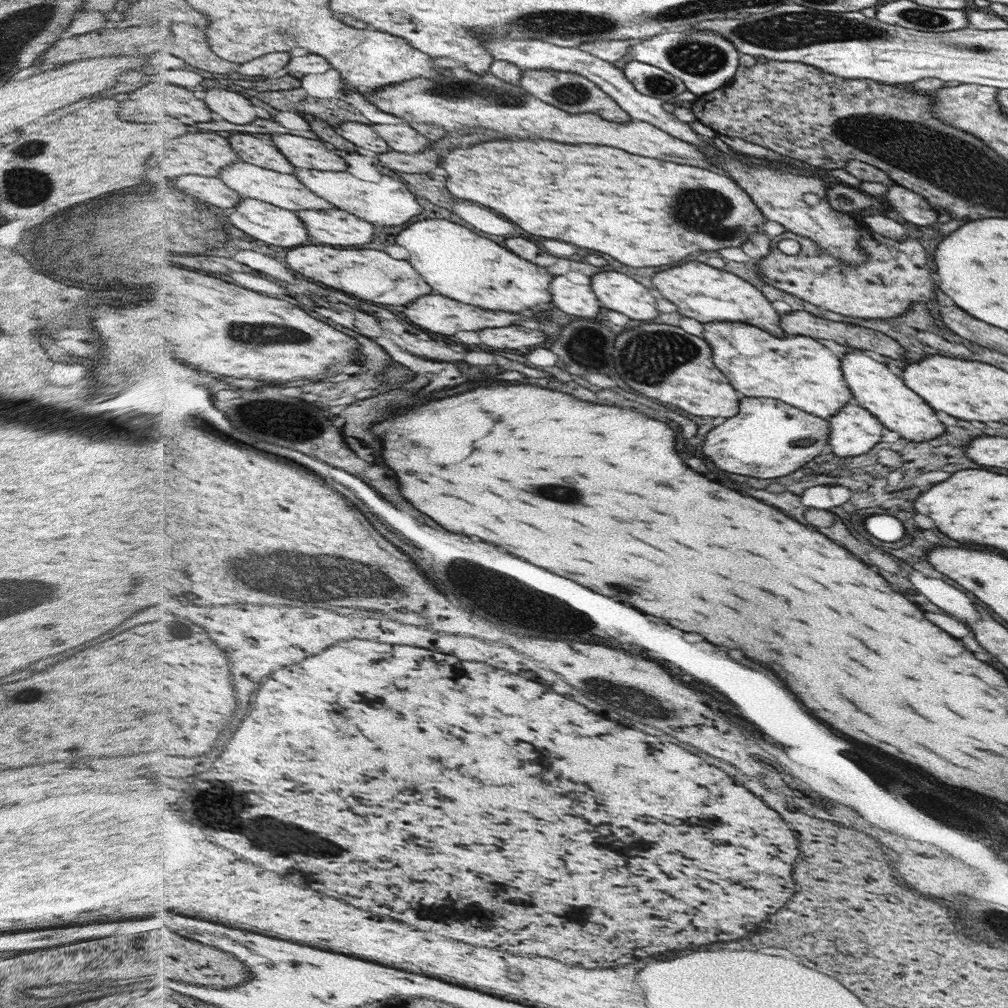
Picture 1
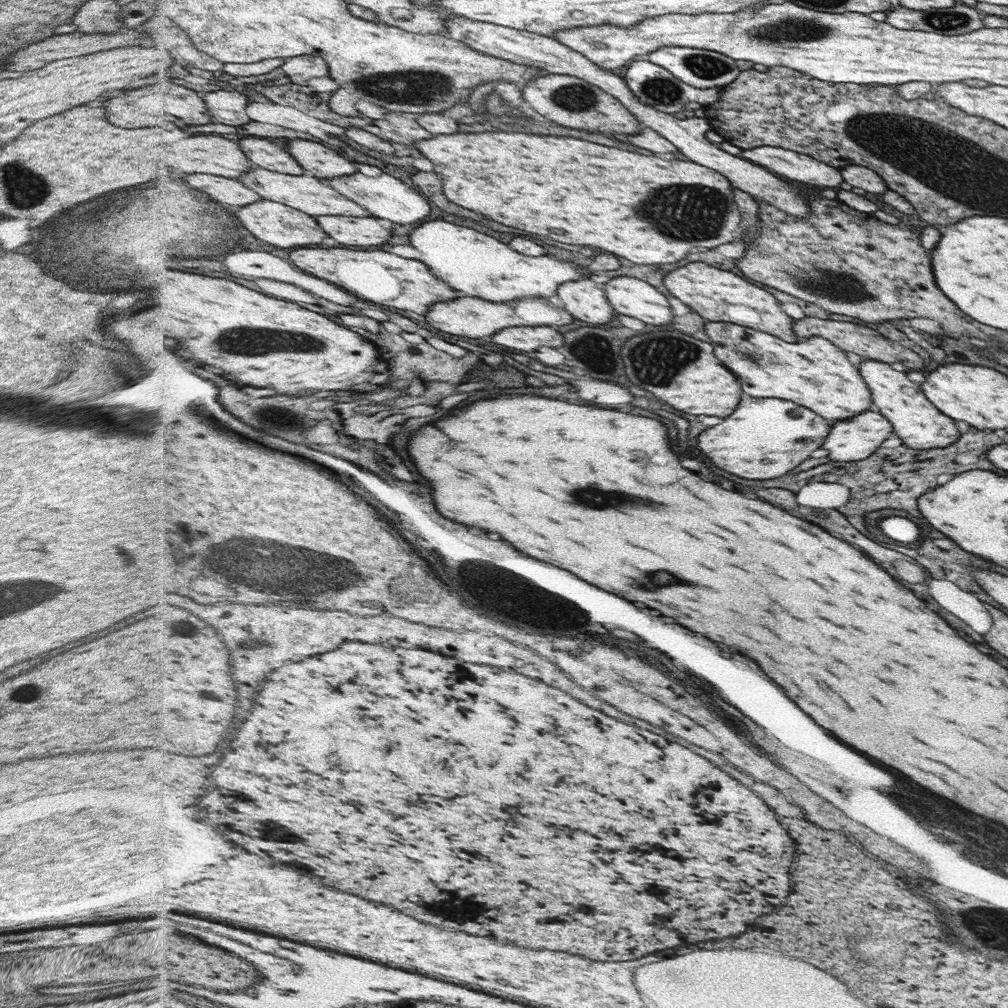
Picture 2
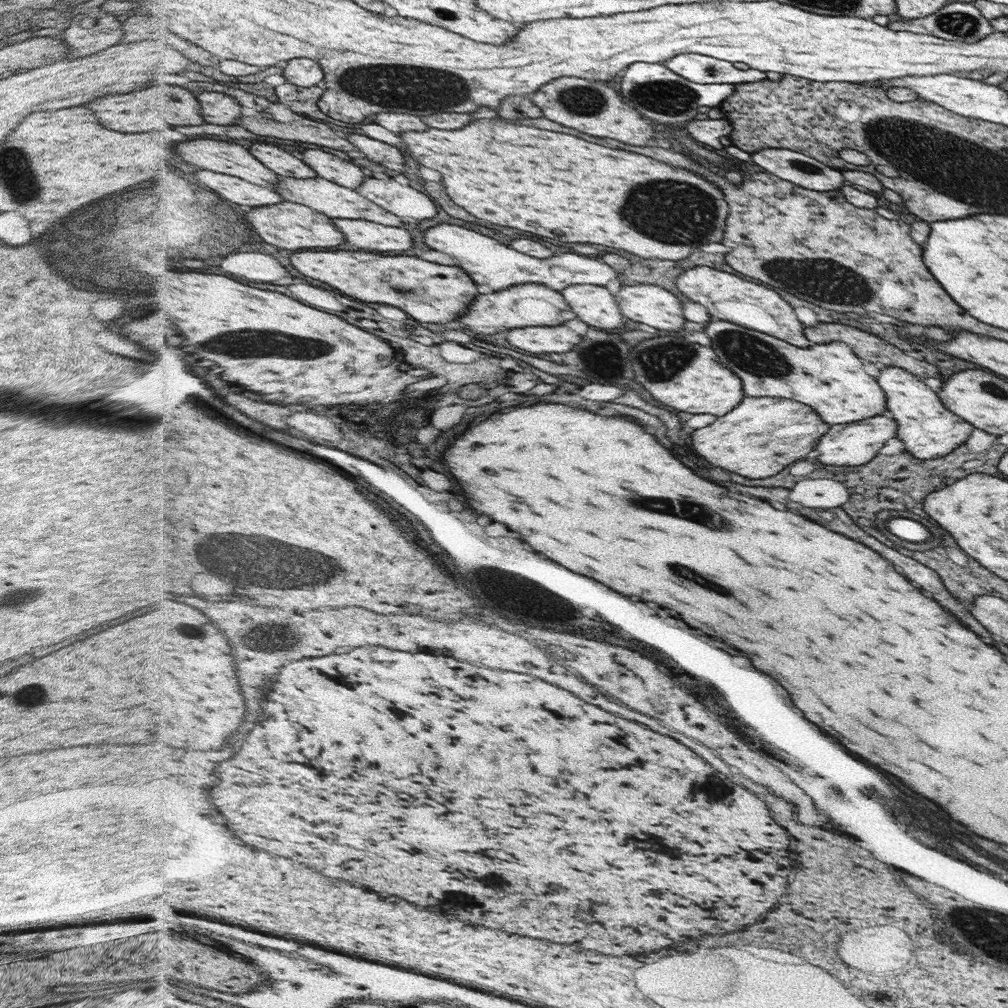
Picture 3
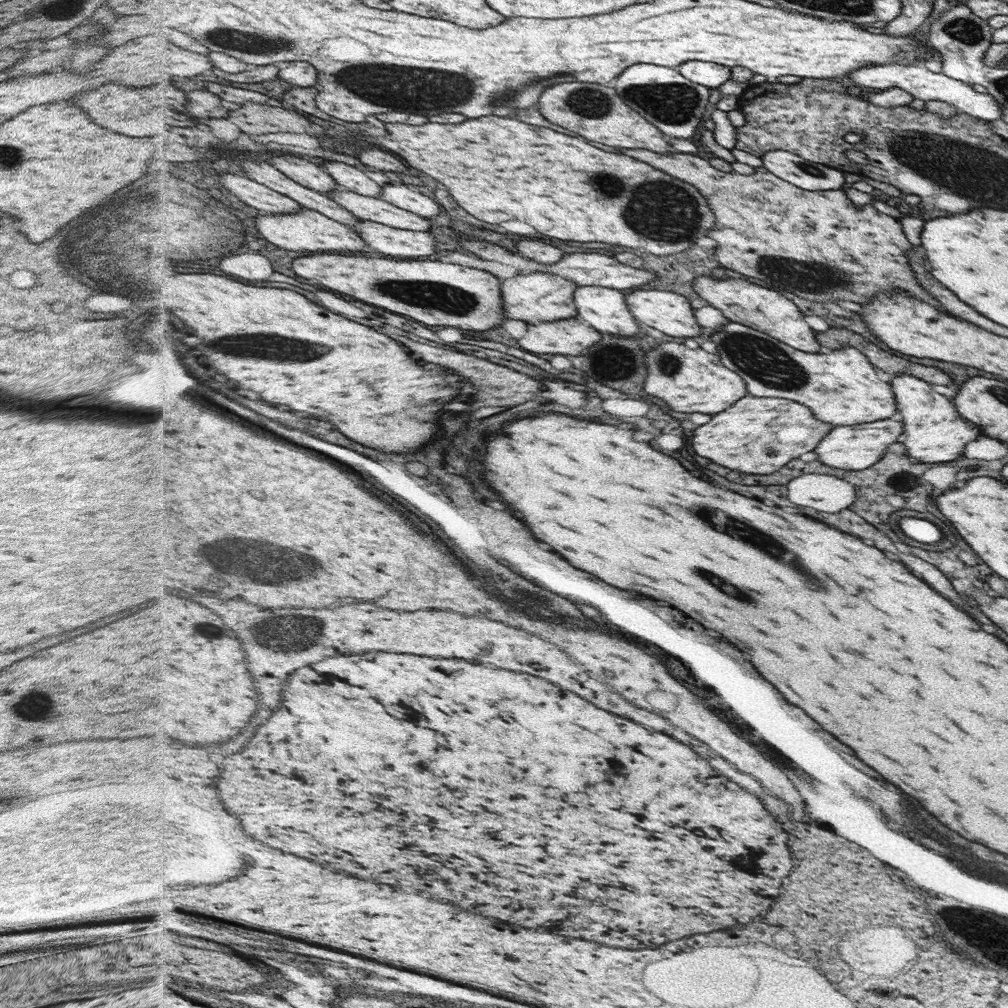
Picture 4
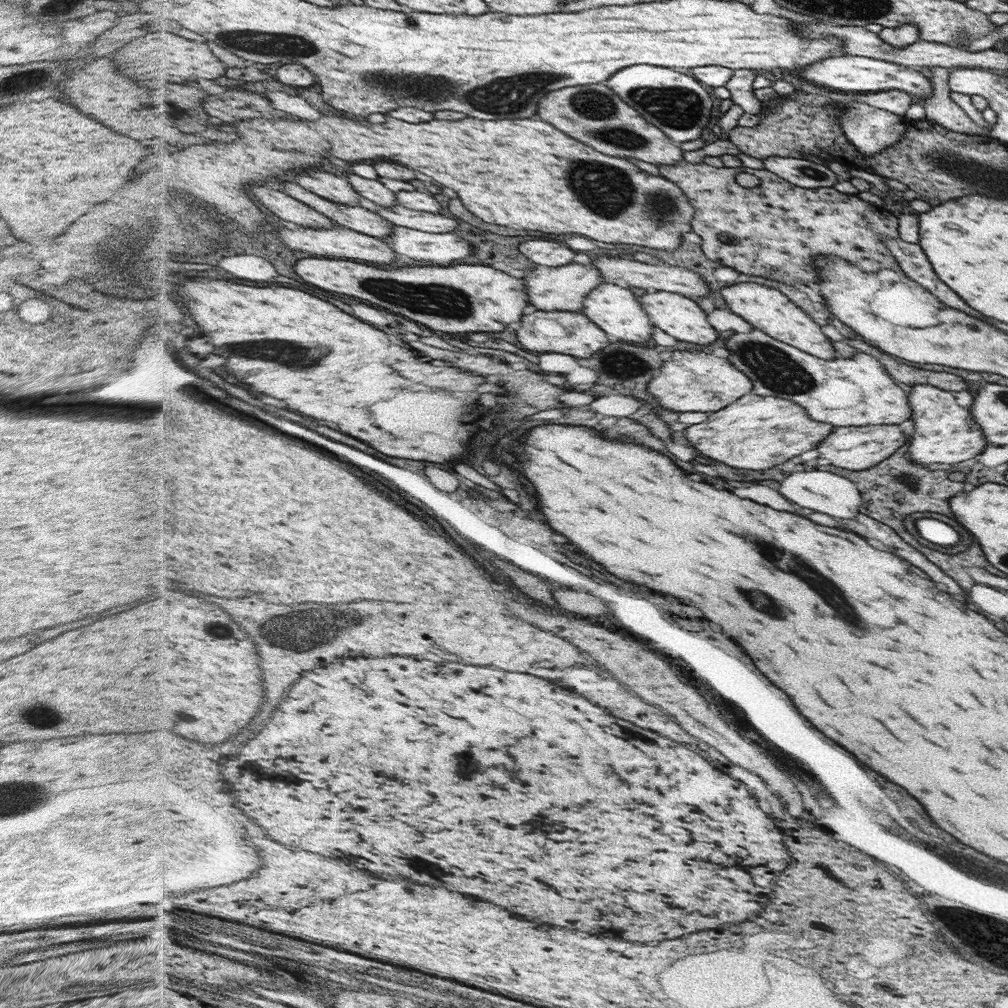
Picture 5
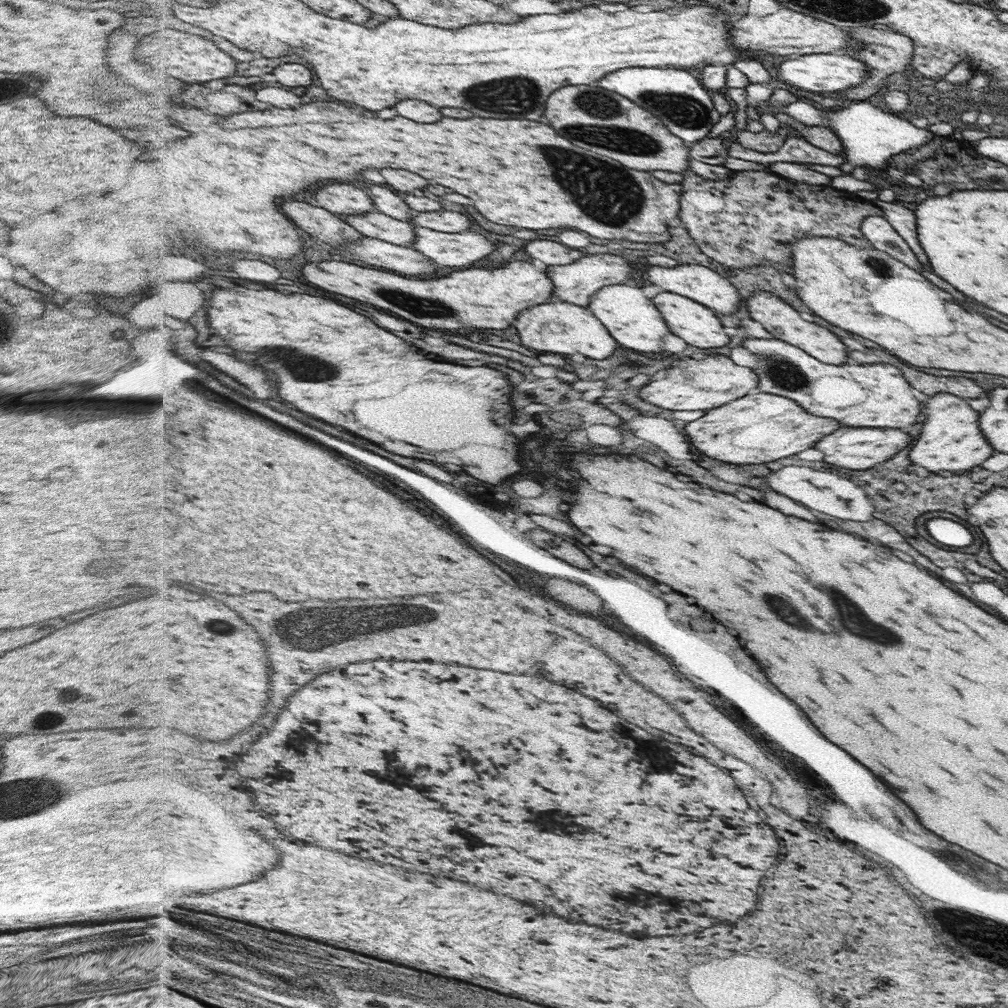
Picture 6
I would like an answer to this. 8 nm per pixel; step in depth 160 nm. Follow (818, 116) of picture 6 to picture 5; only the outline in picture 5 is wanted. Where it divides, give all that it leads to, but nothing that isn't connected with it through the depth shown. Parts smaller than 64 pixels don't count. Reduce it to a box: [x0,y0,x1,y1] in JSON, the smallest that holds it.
[838,102,906,157]

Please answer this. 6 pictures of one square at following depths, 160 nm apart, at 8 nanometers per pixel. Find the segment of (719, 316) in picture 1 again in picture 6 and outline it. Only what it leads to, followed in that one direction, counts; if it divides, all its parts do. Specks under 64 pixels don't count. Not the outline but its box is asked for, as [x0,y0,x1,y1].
[746,292,849,364]

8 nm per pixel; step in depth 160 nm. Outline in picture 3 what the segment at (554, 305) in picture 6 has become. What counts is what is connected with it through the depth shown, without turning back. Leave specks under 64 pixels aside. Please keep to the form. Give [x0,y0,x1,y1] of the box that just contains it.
[510,325,580,354]

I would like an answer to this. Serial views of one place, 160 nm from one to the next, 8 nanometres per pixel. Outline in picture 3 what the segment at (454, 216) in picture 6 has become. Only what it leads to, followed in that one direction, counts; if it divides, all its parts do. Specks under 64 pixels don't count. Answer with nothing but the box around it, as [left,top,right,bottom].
[277,177,406,227]

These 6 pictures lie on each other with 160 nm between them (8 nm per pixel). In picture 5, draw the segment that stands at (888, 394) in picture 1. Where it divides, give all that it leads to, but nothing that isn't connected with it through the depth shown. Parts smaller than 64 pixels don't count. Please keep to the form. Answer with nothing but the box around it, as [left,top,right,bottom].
[910,384,986,464]

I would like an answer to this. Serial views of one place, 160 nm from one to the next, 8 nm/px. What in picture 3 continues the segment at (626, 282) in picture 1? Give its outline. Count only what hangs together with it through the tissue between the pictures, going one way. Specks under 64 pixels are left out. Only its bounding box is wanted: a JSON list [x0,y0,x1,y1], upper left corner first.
[618,284,685,330]

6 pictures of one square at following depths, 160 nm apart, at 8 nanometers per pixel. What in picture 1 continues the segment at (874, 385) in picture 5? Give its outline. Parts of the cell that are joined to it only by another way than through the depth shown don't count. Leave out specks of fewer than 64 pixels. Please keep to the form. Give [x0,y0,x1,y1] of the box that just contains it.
[704,324,853,419]

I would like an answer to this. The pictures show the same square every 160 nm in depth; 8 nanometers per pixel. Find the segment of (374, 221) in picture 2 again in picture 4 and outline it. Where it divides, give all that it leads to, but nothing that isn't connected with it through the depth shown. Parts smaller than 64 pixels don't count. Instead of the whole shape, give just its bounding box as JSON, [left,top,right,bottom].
[354,220,436,259]

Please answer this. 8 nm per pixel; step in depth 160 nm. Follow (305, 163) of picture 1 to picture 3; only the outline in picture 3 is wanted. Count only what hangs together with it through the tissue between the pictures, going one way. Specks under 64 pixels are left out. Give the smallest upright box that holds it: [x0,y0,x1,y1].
[301,149,368,189]

